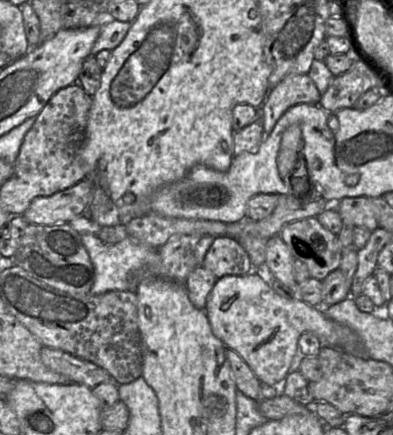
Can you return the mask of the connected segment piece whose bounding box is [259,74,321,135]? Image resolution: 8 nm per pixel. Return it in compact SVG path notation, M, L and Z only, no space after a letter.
M289 74L266 96L259 108L265 135L275 127L279 118L297 104L319 104L321 94L308 74Z

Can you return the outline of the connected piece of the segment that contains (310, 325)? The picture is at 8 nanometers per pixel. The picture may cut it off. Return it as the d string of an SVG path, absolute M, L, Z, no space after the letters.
M255 268L245 275L225 275L218 278L213 286L205 306L213 334L219 338L227 348L236 351L247 363L261 383L272 387L280 387L288 373L295 367L299 357L298 340L302 333L310 331L320 340L322 346L328 345L341 349L348 354L363 359L369 358L366 348L350 327L328 318L322 307L307 304L298 295L286 298L274 291L269 283L264 268Z

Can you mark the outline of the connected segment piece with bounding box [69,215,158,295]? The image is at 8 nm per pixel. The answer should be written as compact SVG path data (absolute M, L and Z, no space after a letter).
M80 215L69 221L80 234L94 267L95 279L90 289L93 295L111 290L127 291L130 288L130 273L149 262L158 247L151 247L131 237L124 224L101 226L87 216Z

